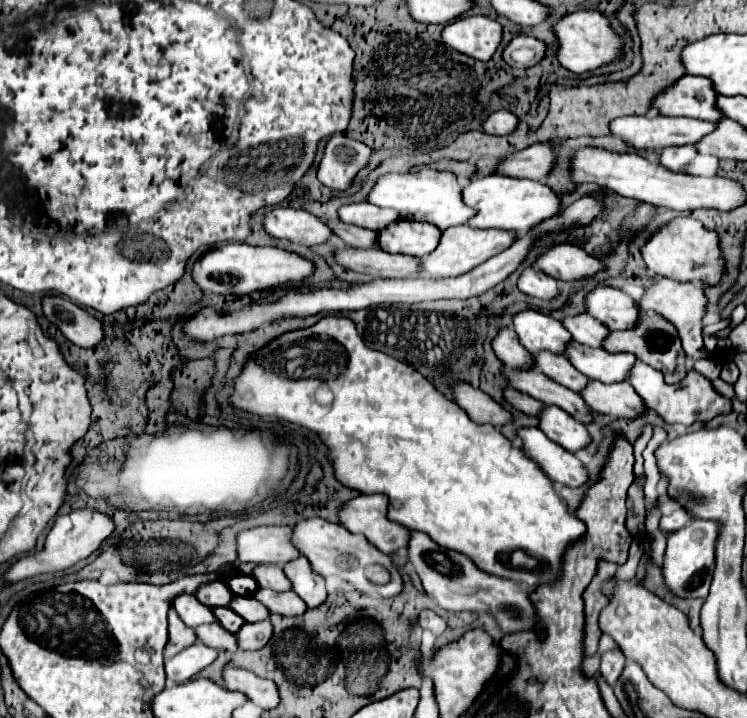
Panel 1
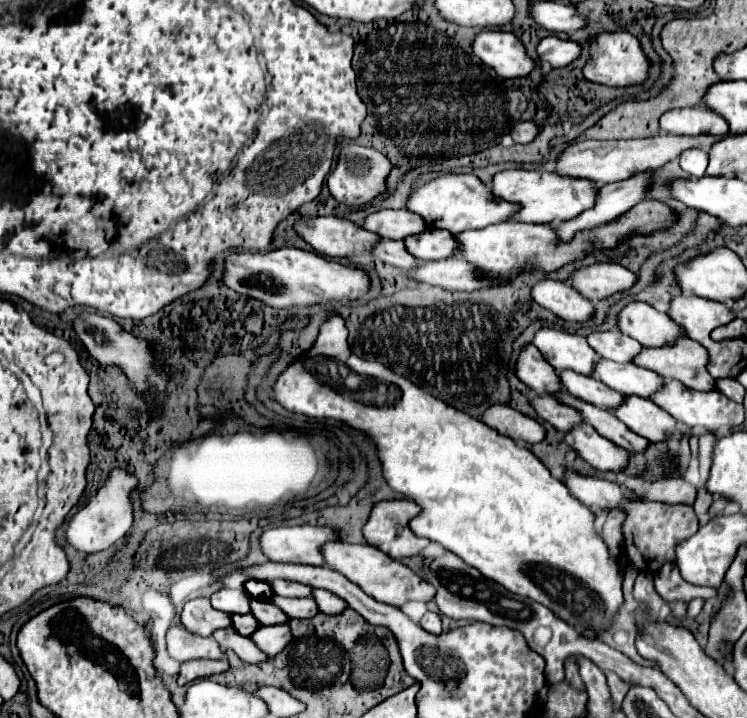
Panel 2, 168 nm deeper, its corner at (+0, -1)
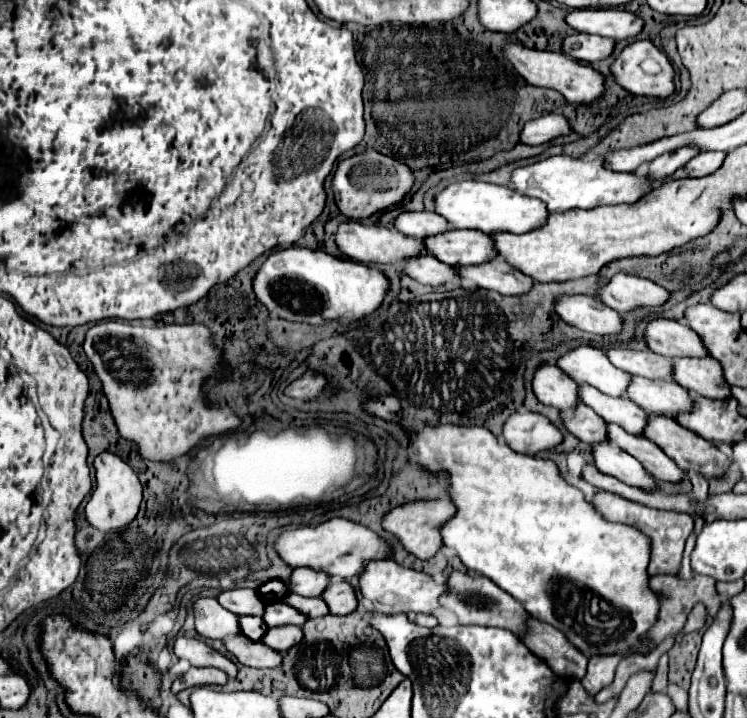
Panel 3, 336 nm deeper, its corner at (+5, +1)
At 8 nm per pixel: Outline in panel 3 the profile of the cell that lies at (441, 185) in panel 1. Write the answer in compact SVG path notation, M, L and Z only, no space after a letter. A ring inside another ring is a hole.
M461 180L453 182L447 188L443 188L435 196L435 212L443 216L451 228L473 228L481 232L529 232L537 226L541 226L547 218L547 208L543 202L527 196L519 196L515 190L507 186L497 186L489 182L477 182L477 180Z

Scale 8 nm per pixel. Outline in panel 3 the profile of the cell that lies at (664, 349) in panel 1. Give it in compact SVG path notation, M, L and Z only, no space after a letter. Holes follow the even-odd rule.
M711 356L701 358L675 358L673 374L679 386L705 398L729 398L729 384L723 378L721 364Z

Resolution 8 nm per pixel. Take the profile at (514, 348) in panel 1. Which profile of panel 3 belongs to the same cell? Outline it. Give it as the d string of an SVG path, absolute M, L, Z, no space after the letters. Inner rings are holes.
M541 364L531 380L533 392L539 402L547 406L555 406L561 412L573 410L579 402L579 386L573 382L561 368L551 364Z

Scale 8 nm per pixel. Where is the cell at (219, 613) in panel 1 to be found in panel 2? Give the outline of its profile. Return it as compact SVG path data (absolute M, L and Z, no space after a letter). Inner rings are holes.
M234 614L232 622L234 622L236 632L242 634L242 636L252 636L260 626L252 614L244 614L244 616L242 614Z

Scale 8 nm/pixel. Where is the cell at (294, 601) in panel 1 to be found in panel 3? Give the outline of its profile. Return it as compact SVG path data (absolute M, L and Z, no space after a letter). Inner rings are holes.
M287 594L283 598L285 604L291 604L295 610L303 612L307 618L317 618L317 616L325 616L327 604L323 604L323 598L303 598L299 594Z

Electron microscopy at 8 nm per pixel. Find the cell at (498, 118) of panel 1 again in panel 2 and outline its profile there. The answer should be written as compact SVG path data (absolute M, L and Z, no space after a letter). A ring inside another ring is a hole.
M520 122L512 128L512 138L518 144L528 144L540 134L540 128L534 122Z

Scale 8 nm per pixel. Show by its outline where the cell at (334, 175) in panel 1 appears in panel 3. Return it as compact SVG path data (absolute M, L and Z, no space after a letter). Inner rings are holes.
M375 150L341 160L337 164L337 170L335 170L333 180L331 180L337 208L347 218L355 218L355 220L367 218L375 212L381 212L381 210L395 206L397 202L403 200L403 196L409 192L411 186L413 186L413 172L409 170L409 166L405 166L389 156L383 156Z

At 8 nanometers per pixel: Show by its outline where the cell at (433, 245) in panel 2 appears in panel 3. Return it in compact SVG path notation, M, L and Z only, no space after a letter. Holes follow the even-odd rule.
M447 230L439 232L439 236L429 236L423 244L427 244L427 254L451 266L481 264L495 258L491 236L485 232Z

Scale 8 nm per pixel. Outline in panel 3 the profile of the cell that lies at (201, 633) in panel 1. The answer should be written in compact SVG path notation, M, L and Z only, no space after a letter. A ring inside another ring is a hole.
M235 634L229 636L227 640L223 640L227 652L231 652L241 664L251 666L251 668L275 668L281 664L281 654L275 652L273 648L255 642L255 640L247 640L247 636L243 634Z

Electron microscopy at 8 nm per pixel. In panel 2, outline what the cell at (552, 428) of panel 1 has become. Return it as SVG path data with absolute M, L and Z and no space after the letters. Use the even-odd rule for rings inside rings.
M580 424L570 430L574 438L574 450L596 470L602 472L624 472L630 460L630 452L622 446L610 442L608 438L602 438L596 434L596 430L590 424Z

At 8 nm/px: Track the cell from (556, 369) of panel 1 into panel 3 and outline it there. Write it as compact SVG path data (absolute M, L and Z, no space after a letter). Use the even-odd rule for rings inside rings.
M581 384L579 400L589 408L593 408L603 420L615 422L621 428L627 428L627 432L631 434L643 434L647 414L629 398L613 398L599 392L597 388L591 388L589 384Z

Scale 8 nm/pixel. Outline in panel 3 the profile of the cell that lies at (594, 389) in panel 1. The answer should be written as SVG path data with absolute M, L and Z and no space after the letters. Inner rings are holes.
M649 416L647 418L647 424L645 424L645 432L643 432L647 438L651 438L671 460L675 460L675 464L683 470L691 470L691 472L697 472L697 474L703 474L703 476L719 476L723 474L731 460L719 452L711 442L707 442L705 438L701 438L699 434L683 428L681 424L677 424L675 418L671 416Z

